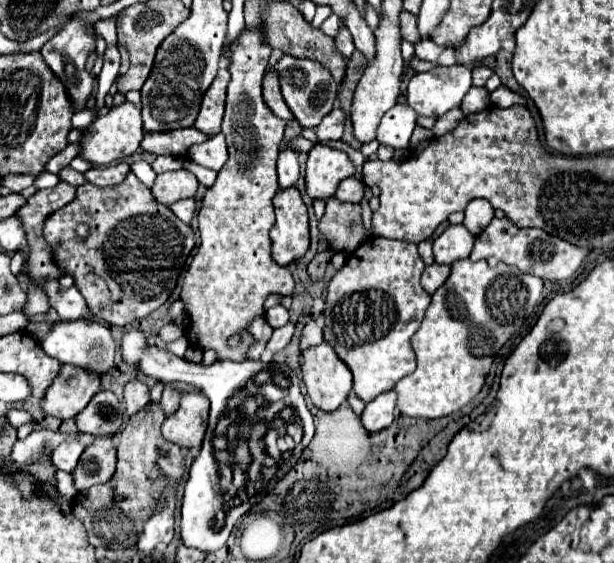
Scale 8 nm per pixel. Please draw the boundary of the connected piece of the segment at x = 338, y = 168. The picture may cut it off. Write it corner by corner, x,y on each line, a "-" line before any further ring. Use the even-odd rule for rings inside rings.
316,143
306,165
306,191
312,199
330,199
338,183
354,173
348,155
330,145

